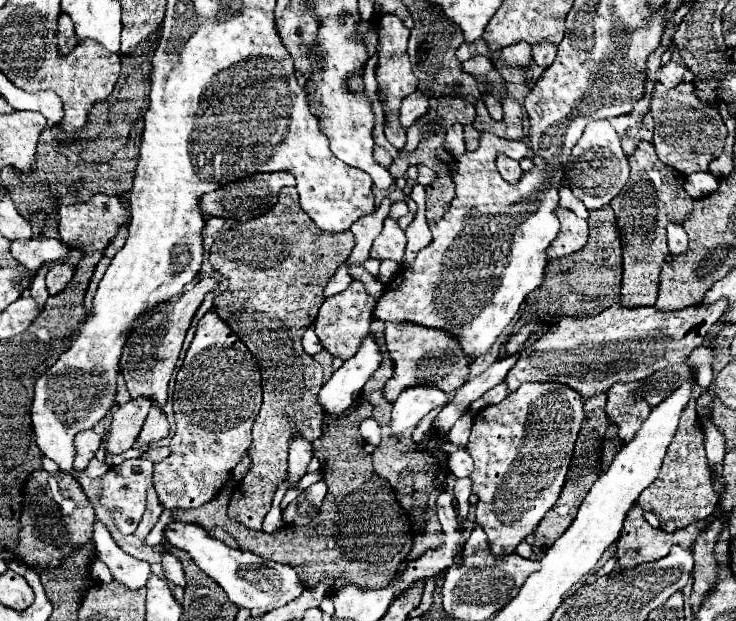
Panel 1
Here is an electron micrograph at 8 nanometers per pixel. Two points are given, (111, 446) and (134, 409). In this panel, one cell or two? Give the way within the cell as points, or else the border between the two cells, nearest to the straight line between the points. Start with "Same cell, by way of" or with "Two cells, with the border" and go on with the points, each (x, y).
Same cell, by way of (122, 427)

